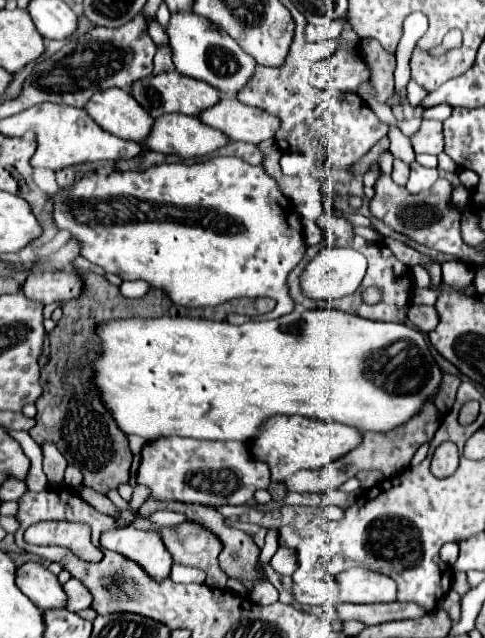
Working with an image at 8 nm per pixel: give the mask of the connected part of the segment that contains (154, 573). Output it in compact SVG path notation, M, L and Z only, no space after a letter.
M134 526L112 528L100 536L100 544L134 560L154 582L164 582L170 578L172 556L166 552L160 536L154 532L136 530Z

